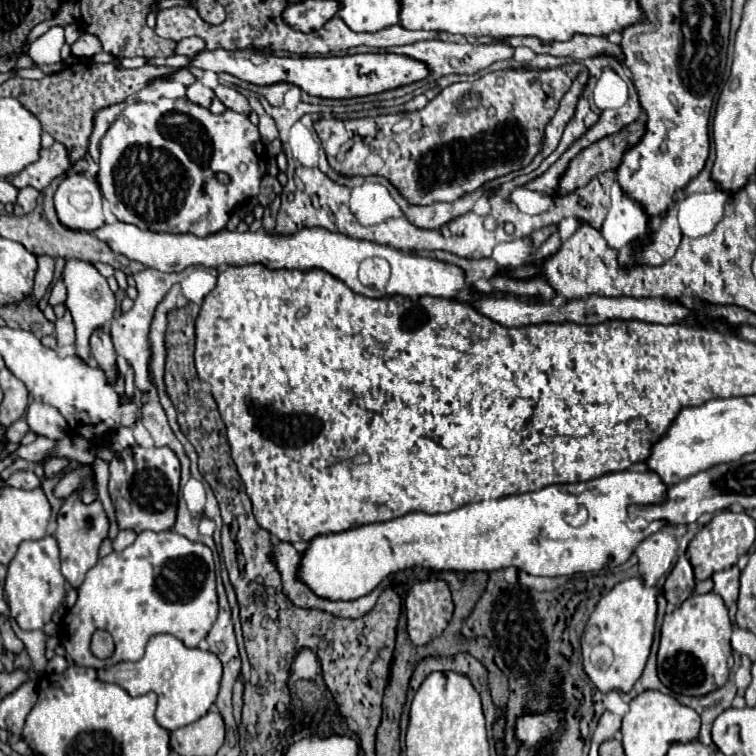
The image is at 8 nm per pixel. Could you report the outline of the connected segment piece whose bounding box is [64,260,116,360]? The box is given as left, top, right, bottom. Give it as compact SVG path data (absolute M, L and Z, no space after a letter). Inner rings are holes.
M82 260L66 262L64 284L68 288L66 308L72 312L72 318L74 318L74 324L76 324L76 354L82 360L88 360L88 352L90 352L88 340L90 340L90 334L94 332L94 328L104 326L108 320L112 320L114 310L116 310L116 300L114 300L112 290L108 288L106 278L92 264L82 262Z

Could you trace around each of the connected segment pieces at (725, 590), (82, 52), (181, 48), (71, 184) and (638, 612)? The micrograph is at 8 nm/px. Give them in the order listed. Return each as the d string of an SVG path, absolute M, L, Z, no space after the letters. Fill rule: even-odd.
M738 566L716 572L712 576L712 580L714 580L714 592L718 596L722 596L724 604L726 606L734 604L736 598L738 598L738 588L740 588L740 570L738 570Z
M84 32L74 44L72 44L72 54L78 58L92 58L94 54L102 52L100 40L88 32Z
M184 38L184 40L176 42L174 54L184 54L184 56L192 58L200 50L204 50L204 40L200 40L200 38Z
M72 174L58 186L54 206L60 222L68 228L92 232L104 224L100 188L82 174Z
M630 578L616 584L596 604L596 610L589 617L581 638L581 652L584 672L600 692L610 692L610 690L630 692L636 680L642 676L656 630L656 596L658 596L658 588L654 586L648 588L640 578ZM600 642L610 646L614 652L614 662L606 670L594 668L590 661L590 651L594 644Z

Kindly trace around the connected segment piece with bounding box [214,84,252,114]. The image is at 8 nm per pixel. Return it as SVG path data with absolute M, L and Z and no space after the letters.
M218 86L218 88L214 88L214 94L216 94L216 98L226 106L226 108L230 108L230 110L234 110L234 112L240 112L240 114L250 114L250 104L248 104L248 100L238 92L238 90L234 90L234 88L230 88L230 86Z

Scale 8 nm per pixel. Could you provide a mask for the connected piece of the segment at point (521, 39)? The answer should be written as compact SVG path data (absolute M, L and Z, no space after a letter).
M576 34L572 40L566 42L544 42L540 38L530 38L530 36L510 36L510 38L494 38L492 42L506 42L510 46L526 46L536 54L550 54L550 56L570 56L576 60L592 58L596 54L610 54L618 60L622 60L620 46L610 44L606 38L598 36L584 36Z

